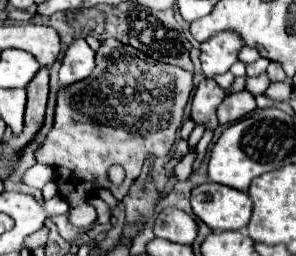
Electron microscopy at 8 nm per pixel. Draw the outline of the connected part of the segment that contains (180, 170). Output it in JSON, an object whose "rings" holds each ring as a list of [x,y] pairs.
{"rings":[[[188,152],[188,156],[174,166],[174,176],[176,176],[176,180],[186,180],[186,178],[190,176],[190,172],[192,172],[192,162],[194,162],[194,160],[196,160],[196,152],[194,152],[194,154]]]}

